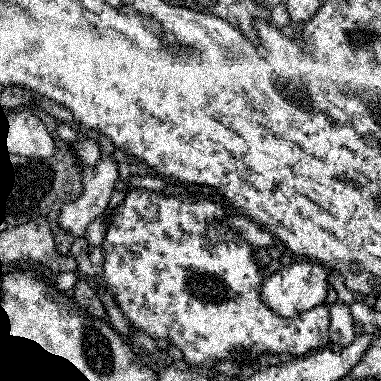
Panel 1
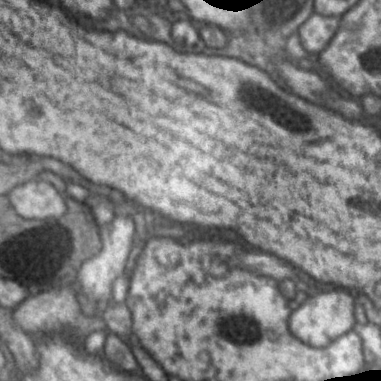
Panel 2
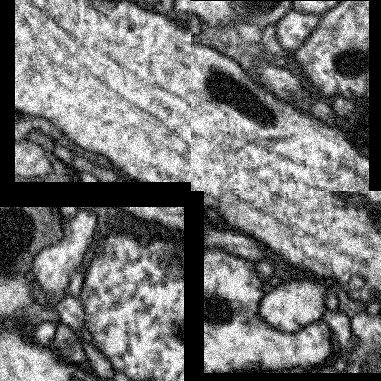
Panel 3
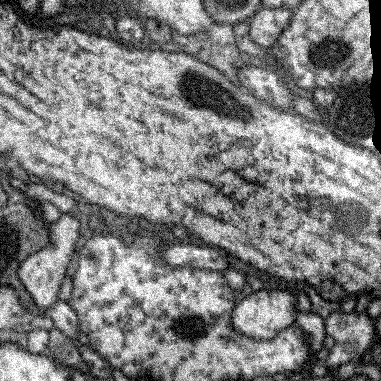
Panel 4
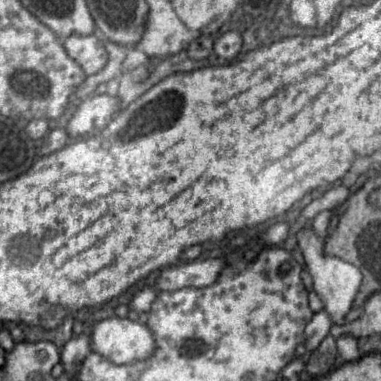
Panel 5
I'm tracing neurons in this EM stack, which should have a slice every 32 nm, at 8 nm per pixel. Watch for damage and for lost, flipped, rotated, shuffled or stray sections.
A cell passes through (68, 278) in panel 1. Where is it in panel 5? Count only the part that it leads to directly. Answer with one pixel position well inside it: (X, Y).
(347, 347)

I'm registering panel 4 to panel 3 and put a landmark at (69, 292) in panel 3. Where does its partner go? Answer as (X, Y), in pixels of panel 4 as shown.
(60, 295)

